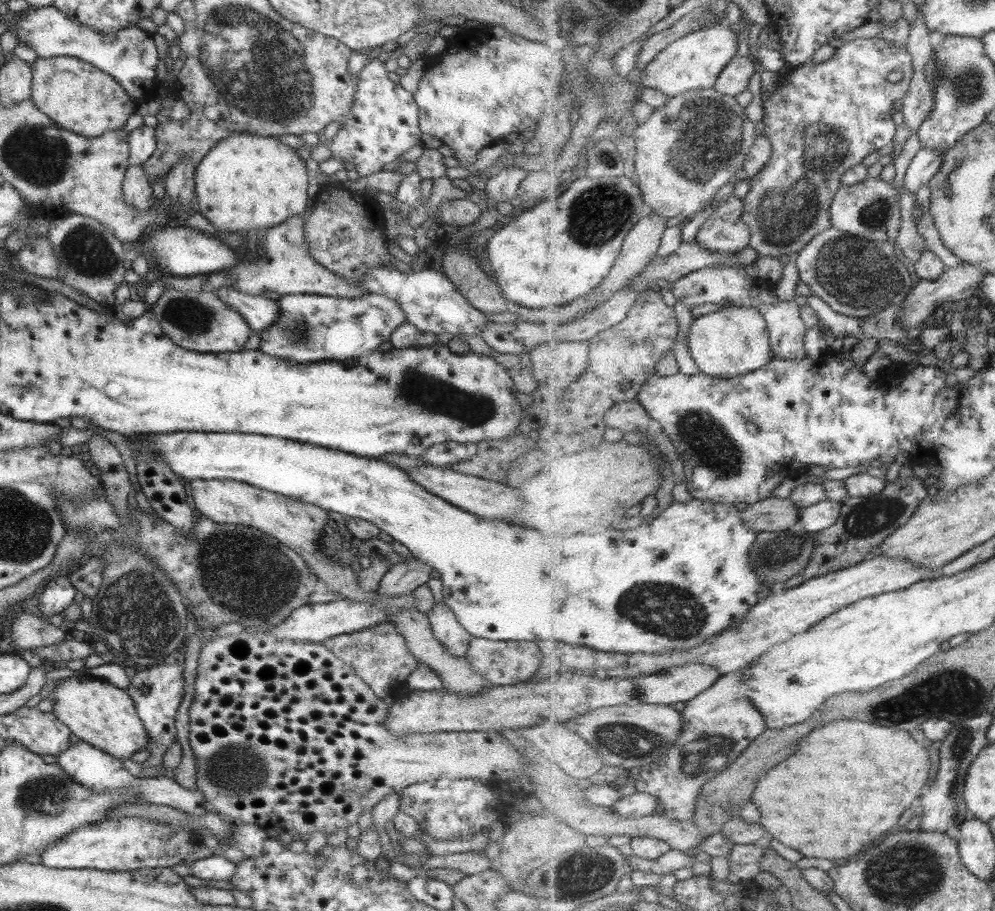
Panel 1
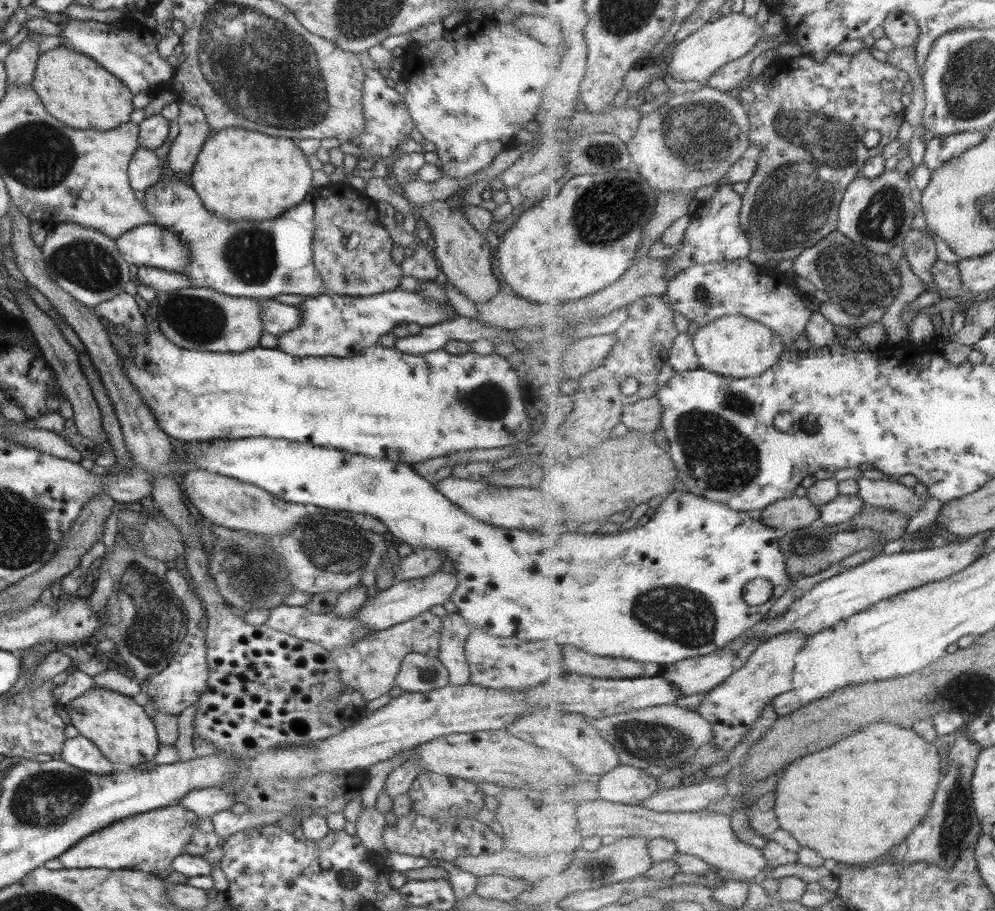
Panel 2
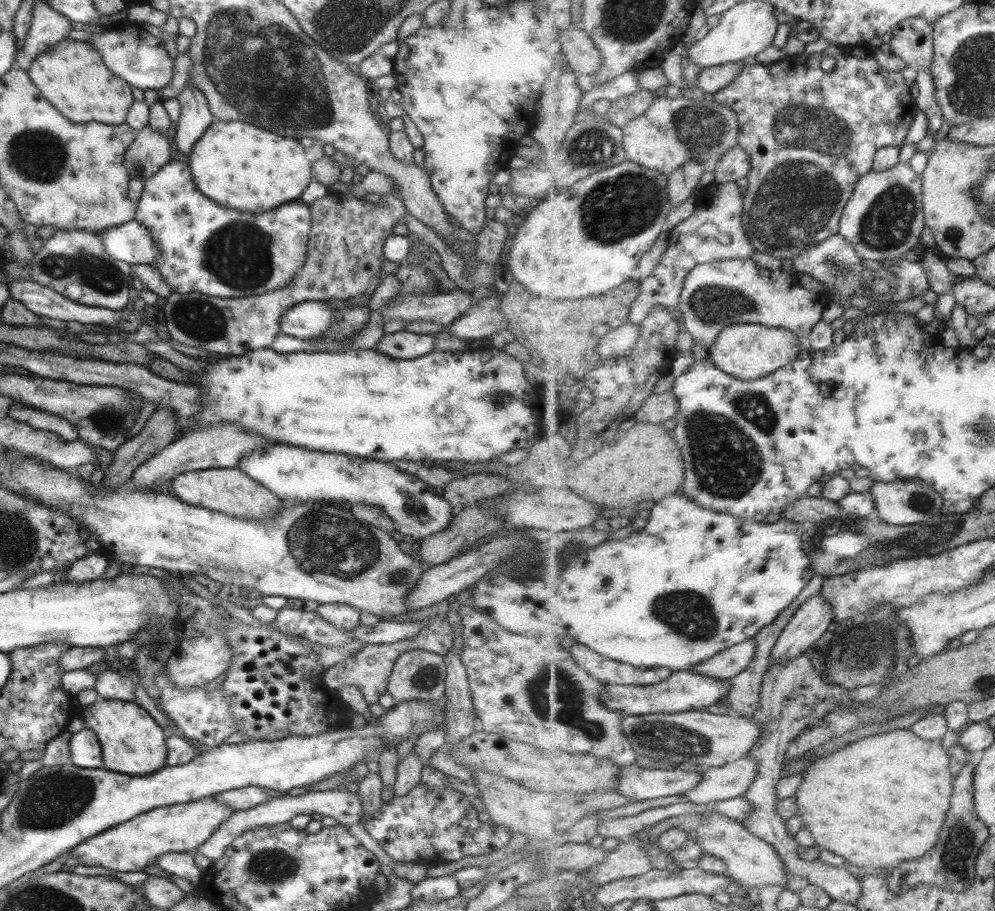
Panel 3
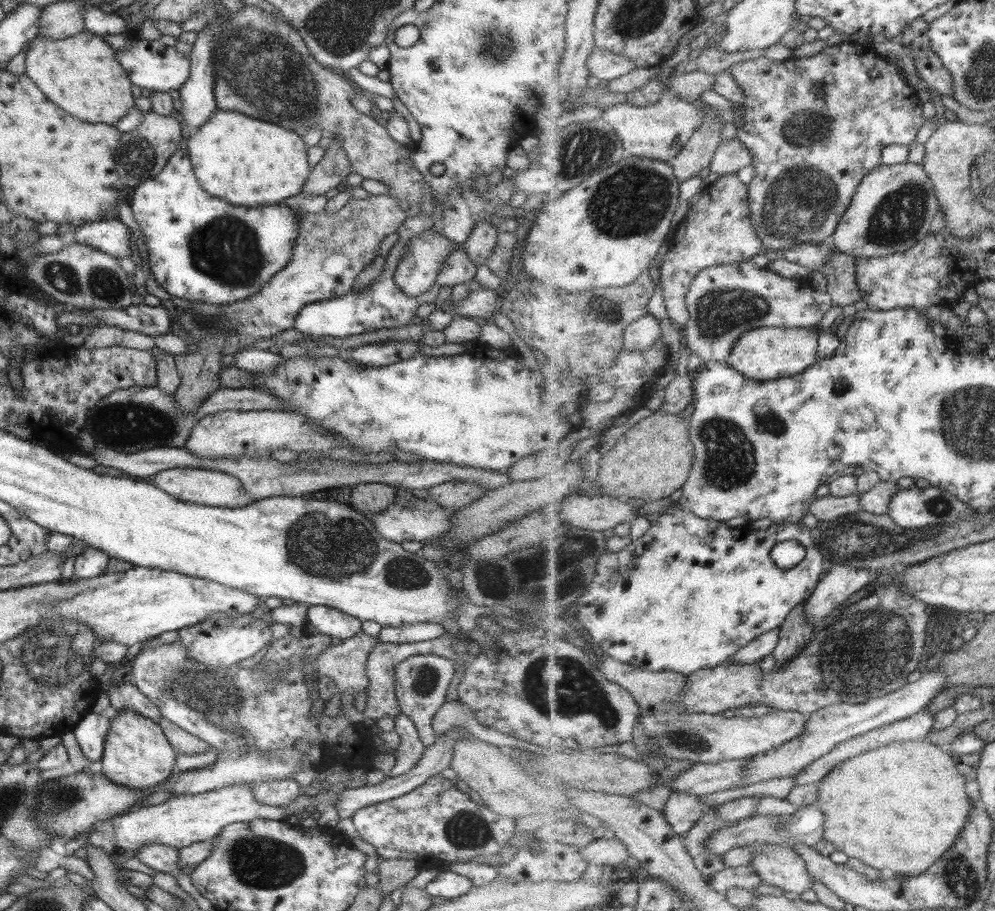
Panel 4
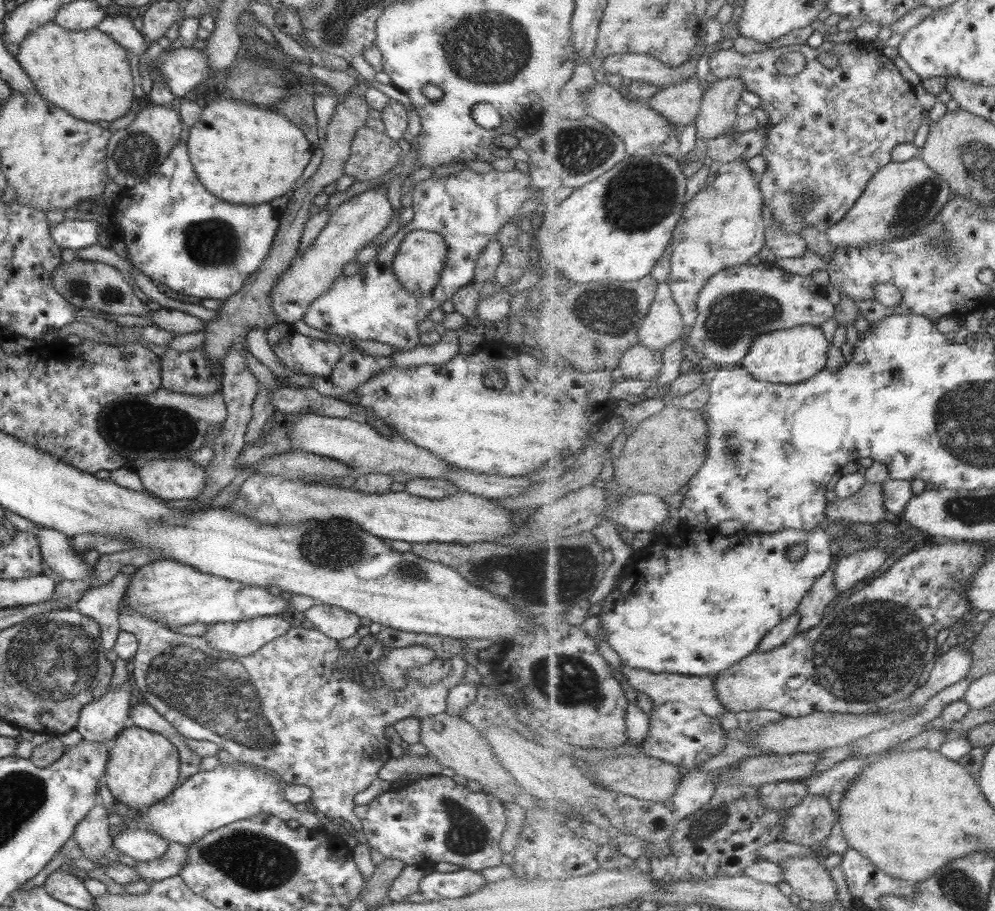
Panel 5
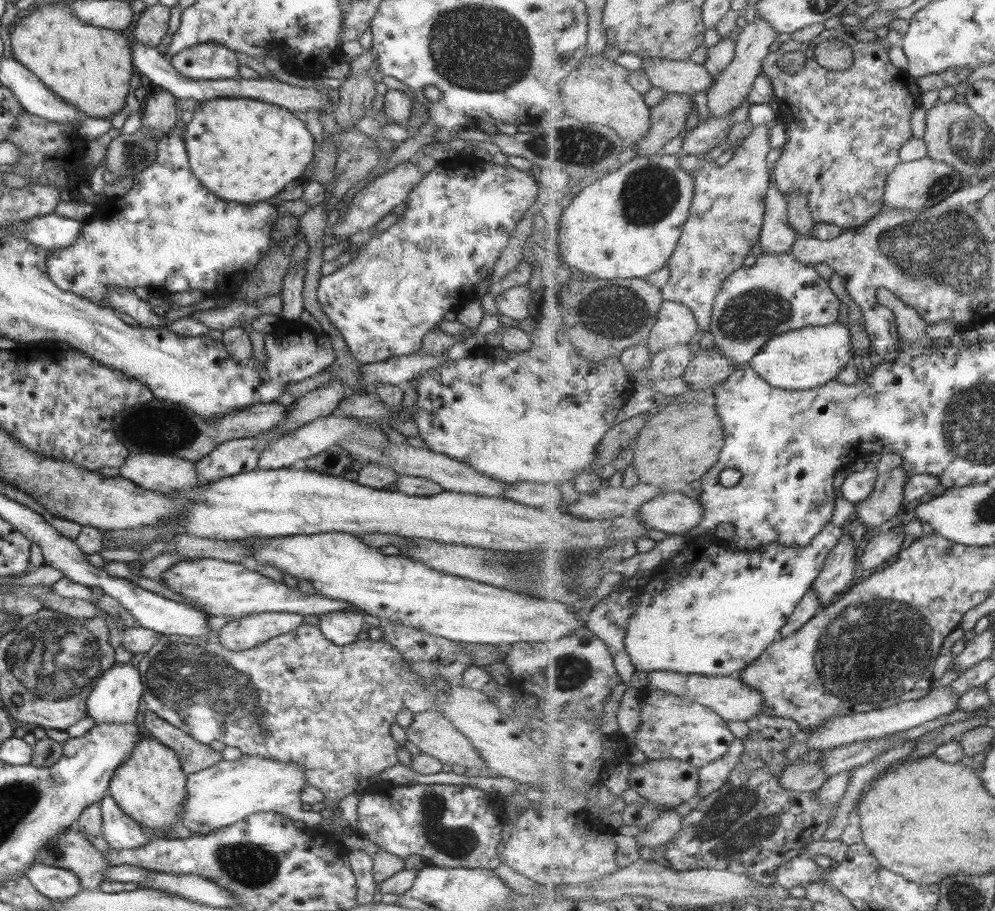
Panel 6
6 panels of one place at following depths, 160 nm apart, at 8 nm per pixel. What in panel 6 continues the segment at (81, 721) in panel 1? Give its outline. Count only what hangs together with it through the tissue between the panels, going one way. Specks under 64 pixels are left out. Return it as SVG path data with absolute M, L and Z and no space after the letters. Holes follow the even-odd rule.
M140 735L129 756L113 771L107 792L126 816L154 836L158 832L167 834L170 825L181 822L179 814L186 793L185 783L186 775L175 751L149 736Z

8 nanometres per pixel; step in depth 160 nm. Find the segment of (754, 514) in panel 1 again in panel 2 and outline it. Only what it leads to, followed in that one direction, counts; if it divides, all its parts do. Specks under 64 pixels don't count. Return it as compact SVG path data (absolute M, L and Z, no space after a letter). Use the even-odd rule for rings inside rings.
M795 495L770 504L756 515L771 528L797 530L819 520L821 511L820 505L815 504L809 497Z

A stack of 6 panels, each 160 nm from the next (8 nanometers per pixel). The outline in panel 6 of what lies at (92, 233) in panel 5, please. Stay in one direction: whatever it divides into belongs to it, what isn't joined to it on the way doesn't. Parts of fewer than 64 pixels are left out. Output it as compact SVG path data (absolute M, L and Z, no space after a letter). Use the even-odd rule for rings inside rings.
M51 213L8 224L6 229L8 233L26 238L31 244L49 251L56 248L67 248L74 244L81 234L82 225L82 221Z

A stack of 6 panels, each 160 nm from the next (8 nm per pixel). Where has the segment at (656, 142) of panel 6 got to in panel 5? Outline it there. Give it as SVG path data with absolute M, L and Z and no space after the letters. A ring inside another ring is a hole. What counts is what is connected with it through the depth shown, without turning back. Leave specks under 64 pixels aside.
M693 77L689 80L658 89L657 94L650 98L649 106L660 112L664 117L667 117L677 128L683 128L696 121L705 91L706 89L701 88L701 80Z

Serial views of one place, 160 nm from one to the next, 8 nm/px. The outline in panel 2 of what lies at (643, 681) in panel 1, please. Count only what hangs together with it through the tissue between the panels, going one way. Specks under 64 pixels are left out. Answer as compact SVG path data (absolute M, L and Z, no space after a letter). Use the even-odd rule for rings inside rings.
M723 649L705 656L681 659L673 664L662 665L659 676L670 680L682 692L682 696L708 693L724 683L739 667L736 652Z

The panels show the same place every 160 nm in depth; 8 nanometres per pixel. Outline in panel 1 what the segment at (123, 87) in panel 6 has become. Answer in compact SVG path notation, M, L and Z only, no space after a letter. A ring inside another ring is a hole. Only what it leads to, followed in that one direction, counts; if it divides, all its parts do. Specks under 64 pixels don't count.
M54 56L53 58L36 58L30 65L31 84L30 101L39 112L49 116L57 126L69 132L89 137L99 137L108 131L117 131L125 125L128 116L134 112L136 102L131 102L125 91L115 82L114 78L101 72L98 68L77 58Z

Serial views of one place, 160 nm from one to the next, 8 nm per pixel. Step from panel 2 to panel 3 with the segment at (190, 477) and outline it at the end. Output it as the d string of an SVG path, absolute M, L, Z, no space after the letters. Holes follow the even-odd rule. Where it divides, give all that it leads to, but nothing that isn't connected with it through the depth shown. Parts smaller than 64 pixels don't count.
M237 468L190 471L173 477L171 481L173 491L185 504L222 512L235 518L271 518L282 507L282 500L258 482L249 479Z

